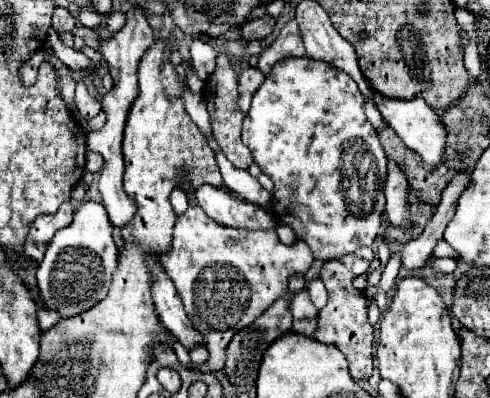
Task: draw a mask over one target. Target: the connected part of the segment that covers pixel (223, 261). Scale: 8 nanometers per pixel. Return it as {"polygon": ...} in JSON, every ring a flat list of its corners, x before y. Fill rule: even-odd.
{"polygon":[[189,205,189,209,177,217,171,247,161,253,159,261,175,283,185,313,203,335,203,343,209,351,209,359,203,365,195,365,195,371,215,373,223,369,225,347,233,335,251,325,279,297,287,295,287,279,295,273,305,273,315,259,303,241,285,245,279,241,275,229,253,231,221,227,213,223,199,205]]}

